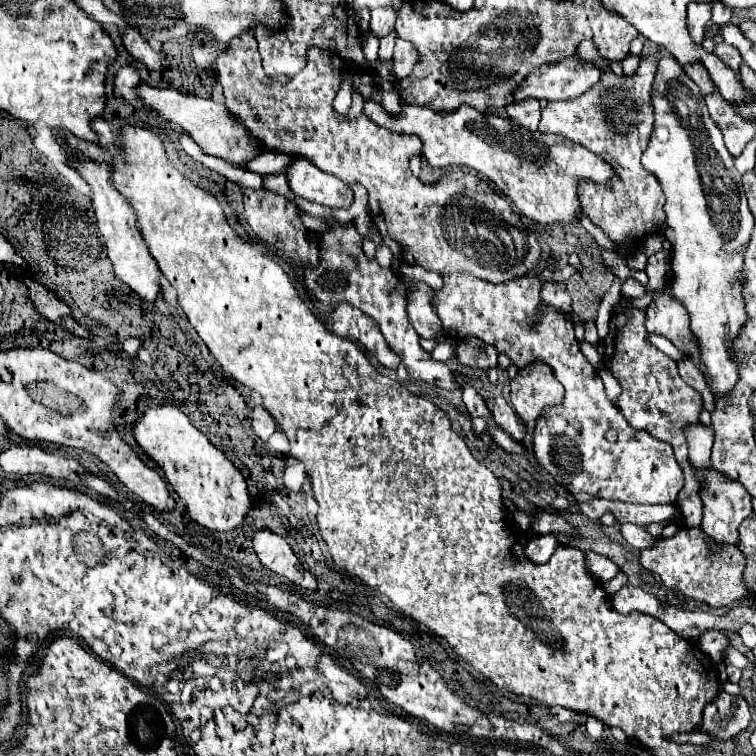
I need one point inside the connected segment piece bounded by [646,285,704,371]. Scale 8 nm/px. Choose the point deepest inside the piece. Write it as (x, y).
(665, 316)

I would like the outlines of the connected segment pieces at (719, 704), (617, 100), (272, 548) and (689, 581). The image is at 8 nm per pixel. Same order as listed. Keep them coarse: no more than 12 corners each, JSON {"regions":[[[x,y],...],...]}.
{"regions":[[[720,691],[704,709],[702,731],[728,739],[748,727],[744,697]],[[656,61],[606,71],[548,103],[542,133],[616,171],[580,179],[582,213],[628,255],[664,229],[664,193],[640,163],[654,123]],[[258,531],[254,551],[266,569],[316,591],[316,577],[300,565],[280,535]],[[684,527],[642,551],[668,589],[726,607],[752,597],[744,555]]]}

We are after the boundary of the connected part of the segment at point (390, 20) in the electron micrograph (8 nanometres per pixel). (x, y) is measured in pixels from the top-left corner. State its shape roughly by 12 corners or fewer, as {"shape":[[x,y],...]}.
{"shape":[[392,9],[372,11],[370,31],[382,39],[394,29]]}

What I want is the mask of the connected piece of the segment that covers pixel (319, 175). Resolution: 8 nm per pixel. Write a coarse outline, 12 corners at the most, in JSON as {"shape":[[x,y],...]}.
{"shape":[[304,157],[286,171],[290,189],[332,209],[352,205],[350,187]]}

